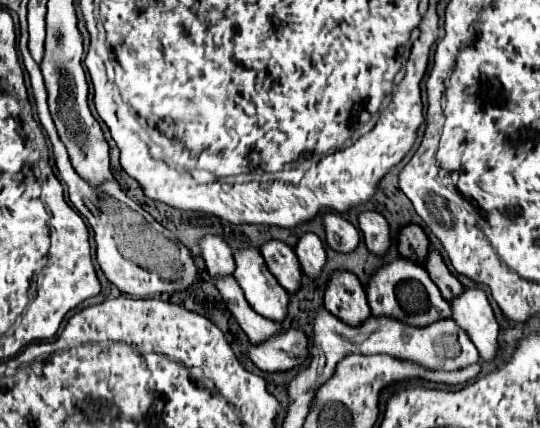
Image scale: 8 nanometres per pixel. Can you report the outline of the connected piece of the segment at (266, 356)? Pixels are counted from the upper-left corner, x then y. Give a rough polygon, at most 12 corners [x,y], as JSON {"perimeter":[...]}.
{"perimeter":[[301,330],[273,334],[249,344],[259,370],[281,372],[297,362],[293,350],[307,350]]}

